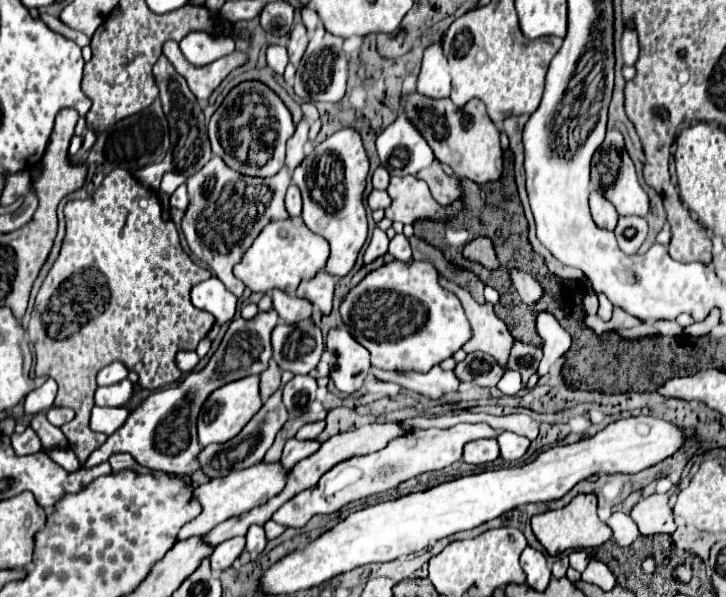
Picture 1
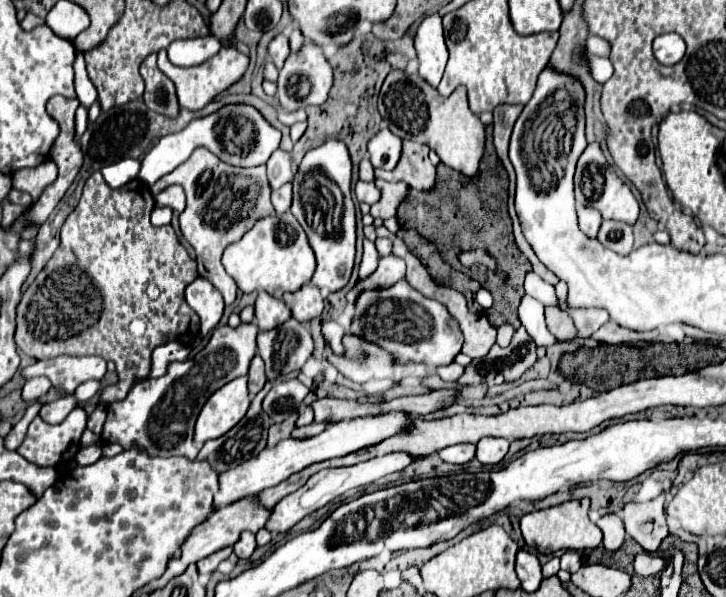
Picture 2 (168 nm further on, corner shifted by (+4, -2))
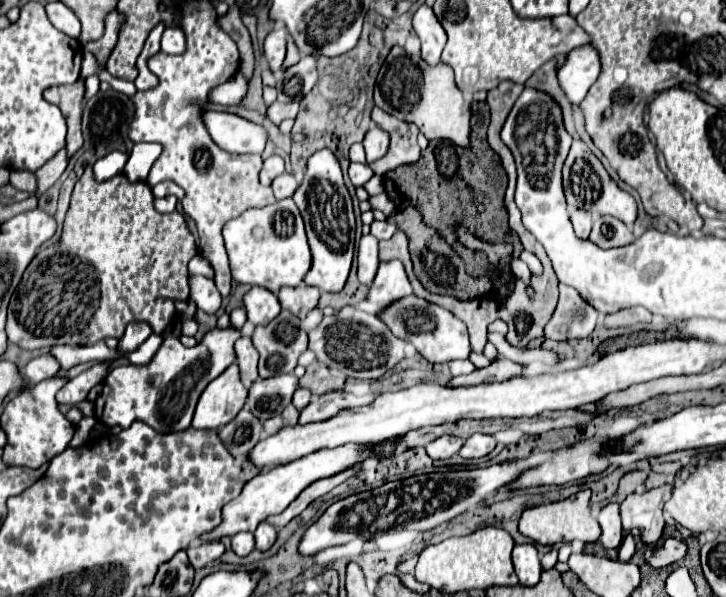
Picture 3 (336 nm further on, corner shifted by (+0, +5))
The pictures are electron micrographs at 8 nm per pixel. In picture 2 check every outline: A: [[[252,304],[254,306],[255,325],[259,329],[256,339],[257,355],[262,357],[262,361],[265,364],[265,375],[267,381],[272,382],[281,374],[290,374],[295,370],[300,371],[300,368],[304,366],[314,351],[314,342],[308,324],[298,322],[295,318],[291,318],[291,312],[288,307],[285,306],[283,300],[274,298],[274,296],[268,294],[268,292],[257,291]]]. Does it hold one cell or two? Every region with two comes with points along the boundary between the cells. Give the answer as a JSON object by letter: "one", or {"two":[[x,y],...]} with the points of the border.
{"A":{"two":[[290,318],[271,329],[259,331]]}}

